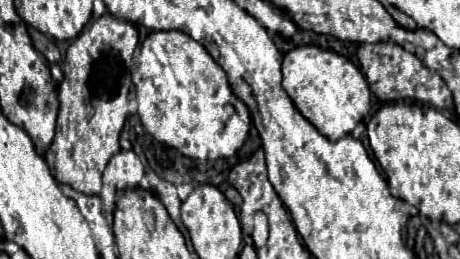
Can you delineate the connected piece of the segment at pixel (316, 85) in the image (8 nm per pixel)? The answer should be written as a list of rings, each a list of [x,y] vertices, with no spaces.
[[[295,44],[283,55],[282,87],[299,114],[307,118],[319,134],[329,140],[339,140],[351,134],[357,122],[369,112],[371,92],[361,70],[341,52],[331,52],[315,44]]]

